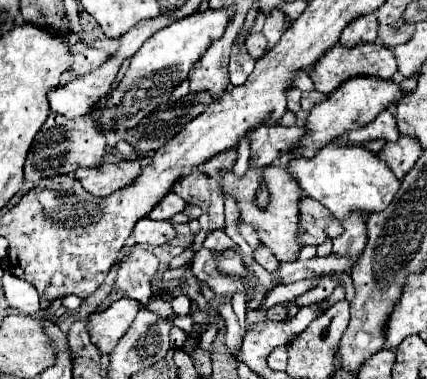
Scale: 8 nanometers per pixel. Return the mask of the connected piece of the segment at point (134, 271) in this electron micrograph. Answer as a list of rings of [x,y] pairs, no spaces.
[[[135,246],[129,258],[121,264],[117,274],[117,290],[127,292],[129,298],[147,304],[151,300],[151,282],[157,274],[159,260],[141,246]]]

